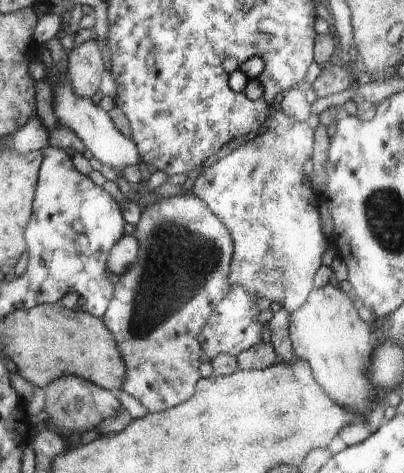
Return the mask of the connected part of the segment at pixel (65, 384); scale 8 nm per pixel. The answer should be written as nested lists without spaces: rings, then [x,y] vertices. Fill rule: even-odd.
[[[64,375],[60,380],[53,380],[46,388],[45,410],[54,424],[67,435],[78,432],[80,435],[99,424],[108,417],[115,417],[126,410],[116,399],[115,392],[100,388],[97,384],[72,375]]]

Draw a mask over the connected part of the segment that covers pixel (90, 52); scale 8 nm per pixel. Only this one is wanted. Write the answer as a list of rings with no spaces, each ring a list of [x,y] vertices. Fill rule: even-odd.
[[[94,38],[74,47],[69,53],[69,63],[66,76],[69,78],[71,87],[78,96],[91,99],[98,88],[100,78],[103,78],[104,64],[102,54]]]

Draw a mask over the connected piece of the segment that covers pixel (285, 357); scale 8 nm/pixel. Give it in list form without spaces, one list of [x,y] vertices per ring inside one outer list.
[[[279,308],[266,324],[266,329],[270,331],[270,341],[278,353],[278,360],[287,363],[295,359],[294,342],[290,335],[291,319],[291,313]]]

